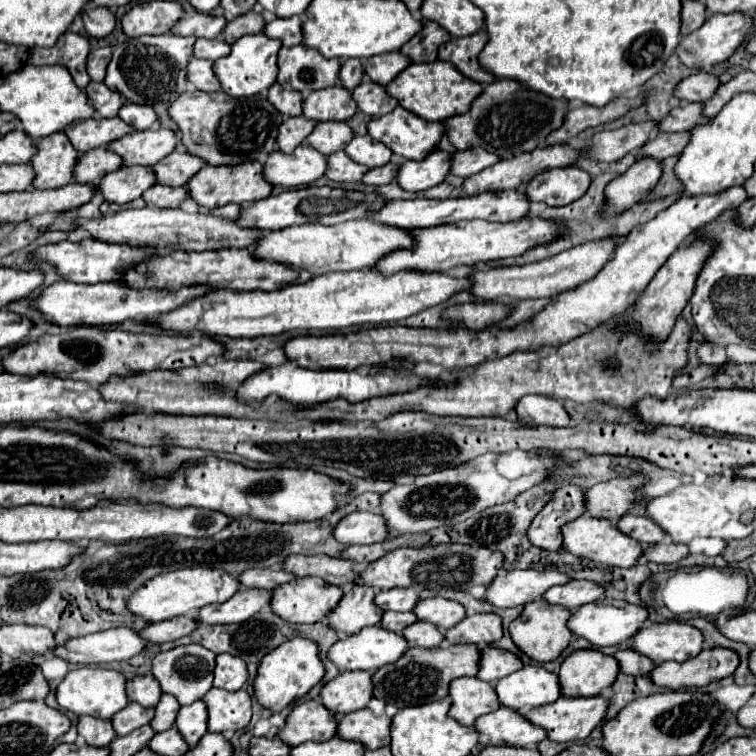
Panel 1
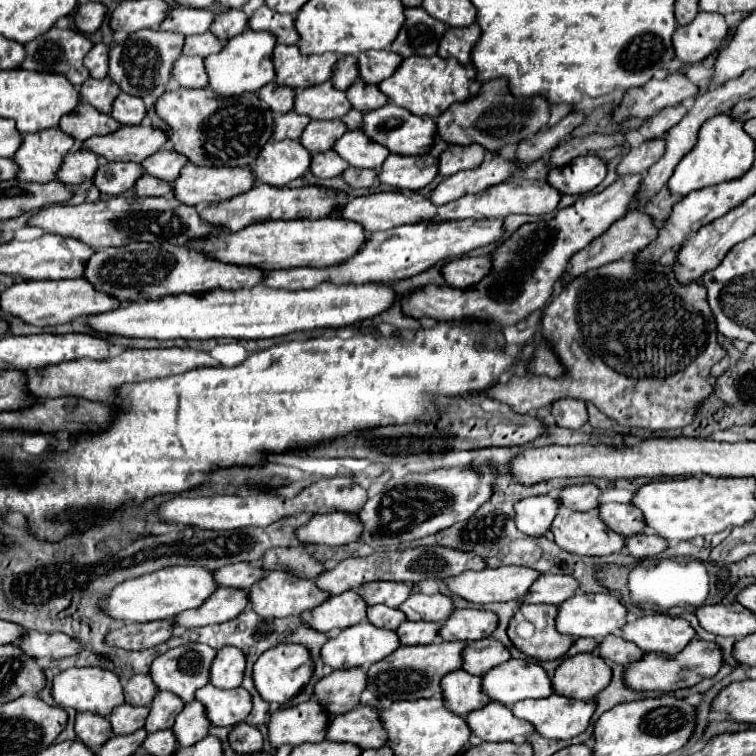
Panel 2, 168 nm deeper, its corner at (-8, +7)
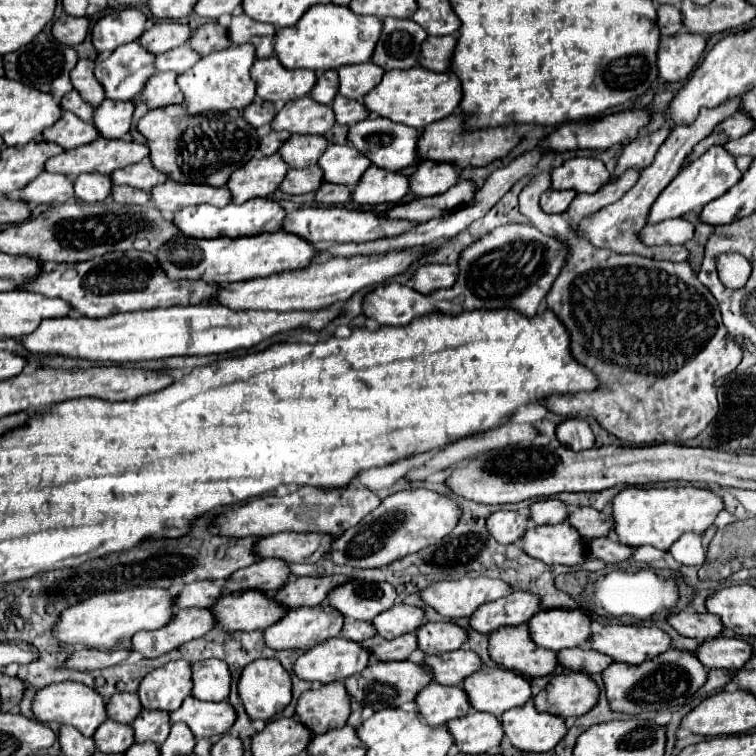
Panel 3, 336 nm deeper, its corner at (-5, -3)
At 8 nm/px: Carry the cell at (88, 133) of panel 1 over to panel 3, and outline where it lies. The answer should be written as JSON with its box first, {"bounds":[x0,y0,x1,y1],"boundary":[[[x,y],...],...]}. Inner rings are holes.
{"bounds":[43,111,99,149],"boundary":[[[65,111],[55,125],[43,131],[43,137],[47,141],[59,143],[63,149],[75,149],[99,139],[99,131],[95,131],[95,125],[83,123],[83,119]]]}

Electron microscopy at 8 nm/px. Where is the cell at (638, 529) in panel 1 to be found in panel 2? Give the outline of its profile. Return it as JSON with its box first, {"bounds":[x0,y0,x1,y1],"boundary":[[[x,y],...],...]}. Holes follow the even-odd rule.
{"bounds":[598,503,646,535],"boundary":[[[604,503],[598,507],[598,517],[608,525],[610,531],[620,535],[636,535],[642,533],[646,523],[642,521],[642,513],[634,509],[634,505],[622,503]]]}

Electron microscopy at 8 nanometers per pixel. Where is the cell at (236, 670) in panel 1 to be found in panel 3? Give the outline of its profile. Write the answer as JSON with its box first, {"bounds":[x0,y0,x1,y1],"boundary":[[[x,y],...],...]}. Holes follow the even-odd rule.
{"bounds":[193,659,231,701],"boundary":[[[221,659],[193,663],[193,697],[203,701],[225,701],[231,691],[231,671]]]}

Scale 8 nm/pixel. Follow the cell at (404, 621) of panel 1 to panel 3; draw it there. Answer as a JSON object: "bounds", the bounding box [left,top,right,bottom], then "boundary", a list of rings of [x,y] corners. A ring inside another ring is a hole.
{"bounds":[341,621,377,641],"boundary":[[[347,621],[341,635],[345,639],[363,641],[363,639],[369,639],[369,637],[377,635],[377,631],[375,631],[375,625],[371,621],[367,621],[367,623],[363,623],[363,621]]]}

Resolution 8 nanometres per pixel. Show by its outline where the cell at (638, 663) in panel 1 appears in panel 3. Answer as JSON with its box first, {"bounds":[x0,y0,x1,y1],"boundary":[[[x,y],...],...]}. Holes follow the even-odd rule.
{"bounds":[559,647,615,675],"boundary":[[[589,647],[563,649],[563,651],[559,651],[559,661],[567,671],[583,671],[589,675],[603,673],[605,667],[615,663],[613,659],[607,659],[607,655],[603,655],[599,651],[591,651]]]}

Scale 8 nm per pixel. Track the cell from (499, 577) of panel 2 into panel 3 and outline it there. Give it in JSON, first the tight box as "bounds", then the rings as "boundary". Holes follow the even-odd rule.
{"bounds":[419,577,513,619],"boundary":[[[463,577],[457,581],[431,583],[419,595],[443,617],[459,619],[459,617],[471,617],[481,605],[507,597],[511,595],[511,591],[513,587],[509,583],[503,583],[503,579]]]}

